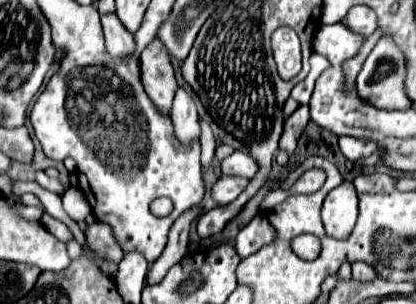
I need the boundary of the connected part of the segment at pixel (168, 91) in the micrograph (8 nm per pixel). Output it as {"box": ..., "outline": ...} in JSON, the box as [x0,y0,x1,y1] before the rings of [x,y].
{"box":[140,40,176,114],"outline":[[[154,40],[142,52],[140,62],[142,62],[142,84],[146,94],[162,112],[168,114],[176,92],[176,78],[166,46],[162,46],[160,40]]]}

